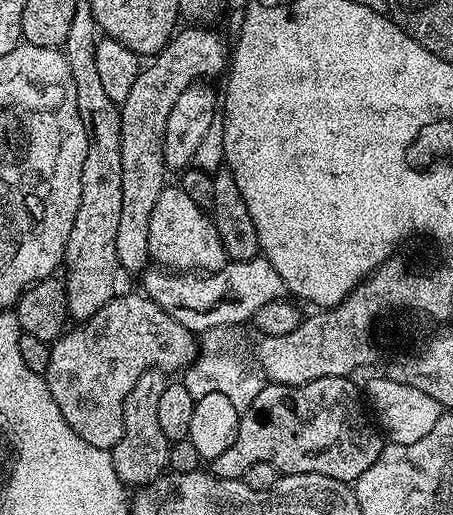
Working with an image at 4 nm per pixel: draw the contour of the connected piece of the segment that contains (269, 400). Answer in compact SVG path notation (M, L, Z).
M347 376L340 377L326 377L318 378L312 382L304 383L302 386L282 386L280 384L267 384L259 391L258 397L254 399L251 405L245 412L241 414L238 433L235 435L235 440L231 443L229 449L220 453L218 457L211 460L210 470L212 474L218 476L220 479L230 480L243 478L246 469L250 464L272 464L281 474L285 475L301 475L302 473L318 473L322 476L332 476L335 480L342 480L347 483L355 482L355 480L362 475L378 459L386 446L386 441L383 432L380 431L379 426L375 423L371 412L362 405L360 395L352 383L352 379Z

